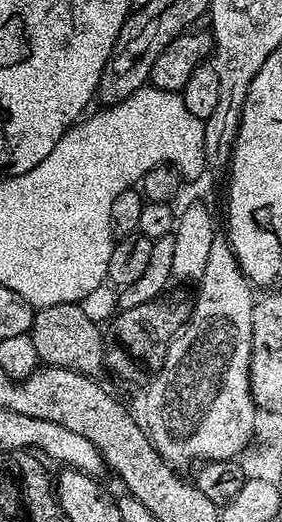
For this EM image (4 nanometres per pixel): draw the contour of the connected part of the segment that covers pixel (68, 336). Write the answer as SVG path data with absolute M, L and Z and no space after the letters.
M70 302L36 309L30 336L43 366L56 366L95 376L105 366L105 337L99 330L102 330L100 323L91 322L80 303Z

